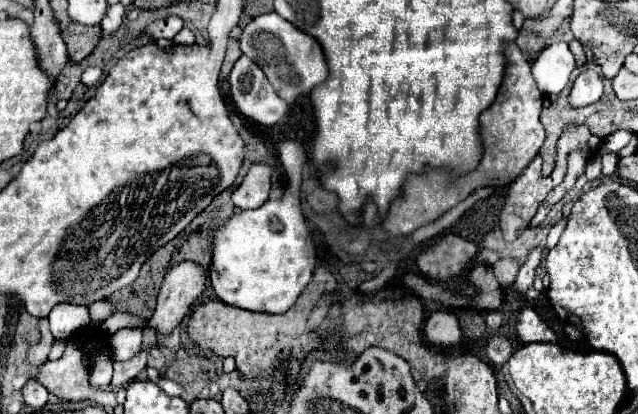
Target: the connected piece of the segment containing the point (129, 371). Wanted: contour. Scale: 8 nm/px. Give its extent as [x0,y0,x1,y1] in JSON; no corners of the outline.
[112,349,148,388]

